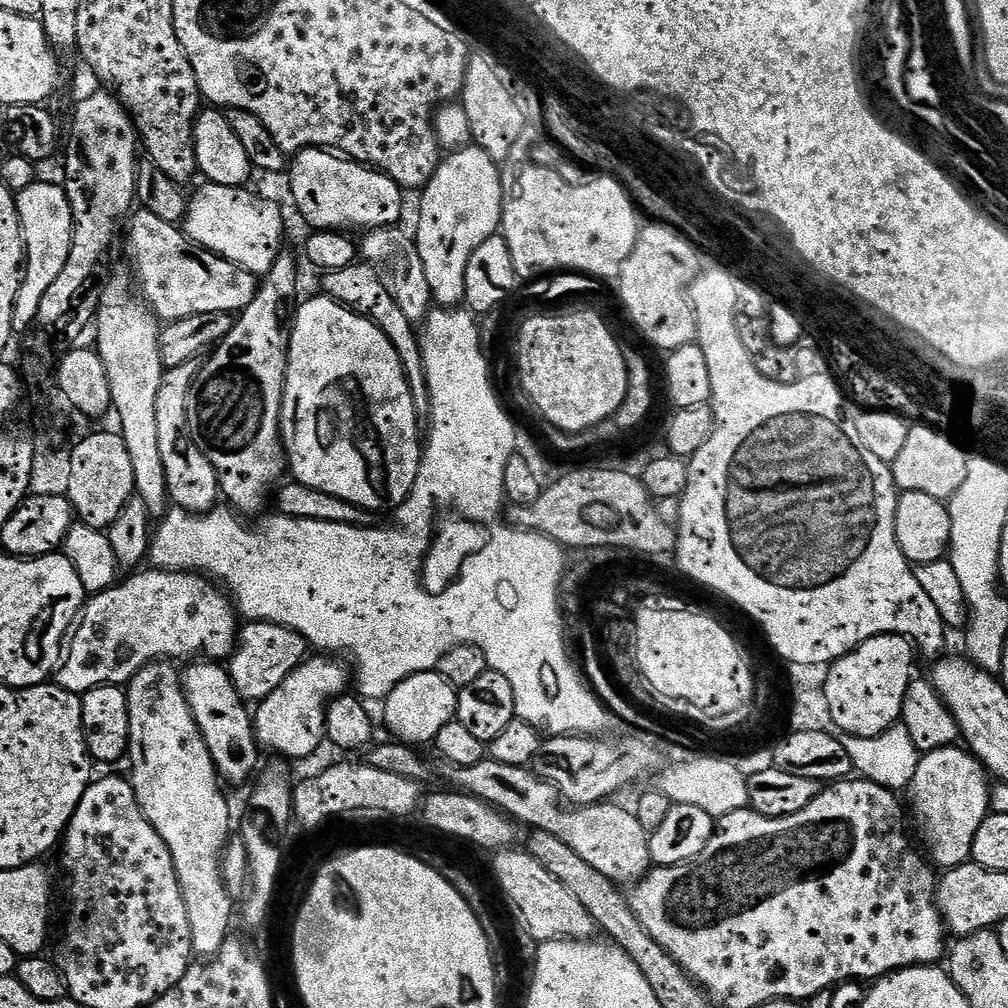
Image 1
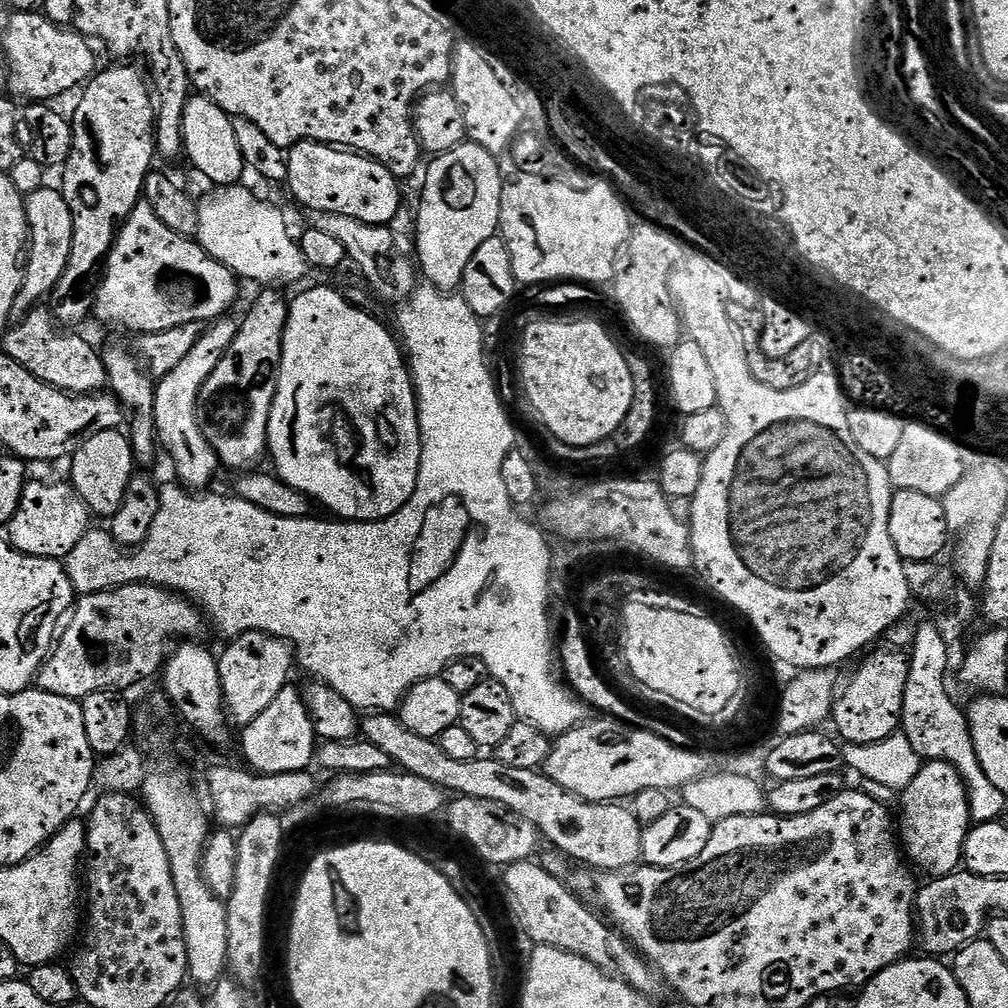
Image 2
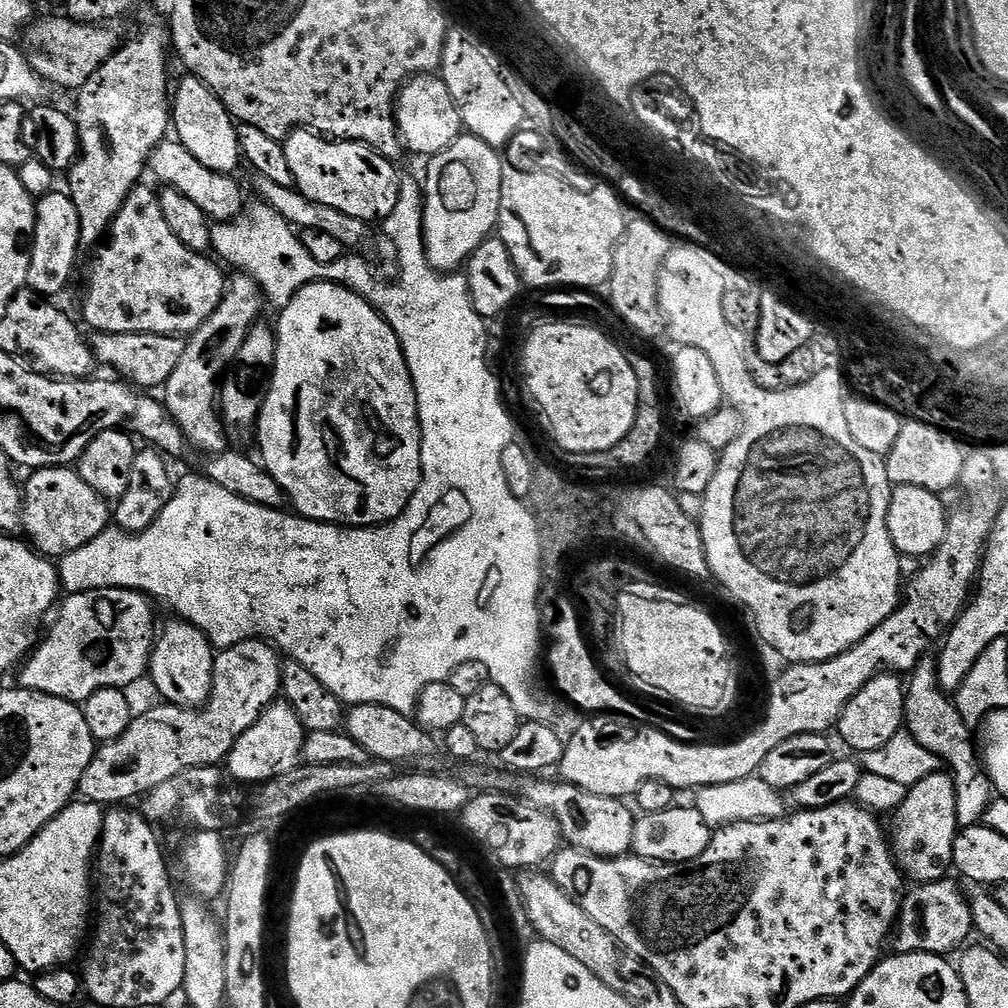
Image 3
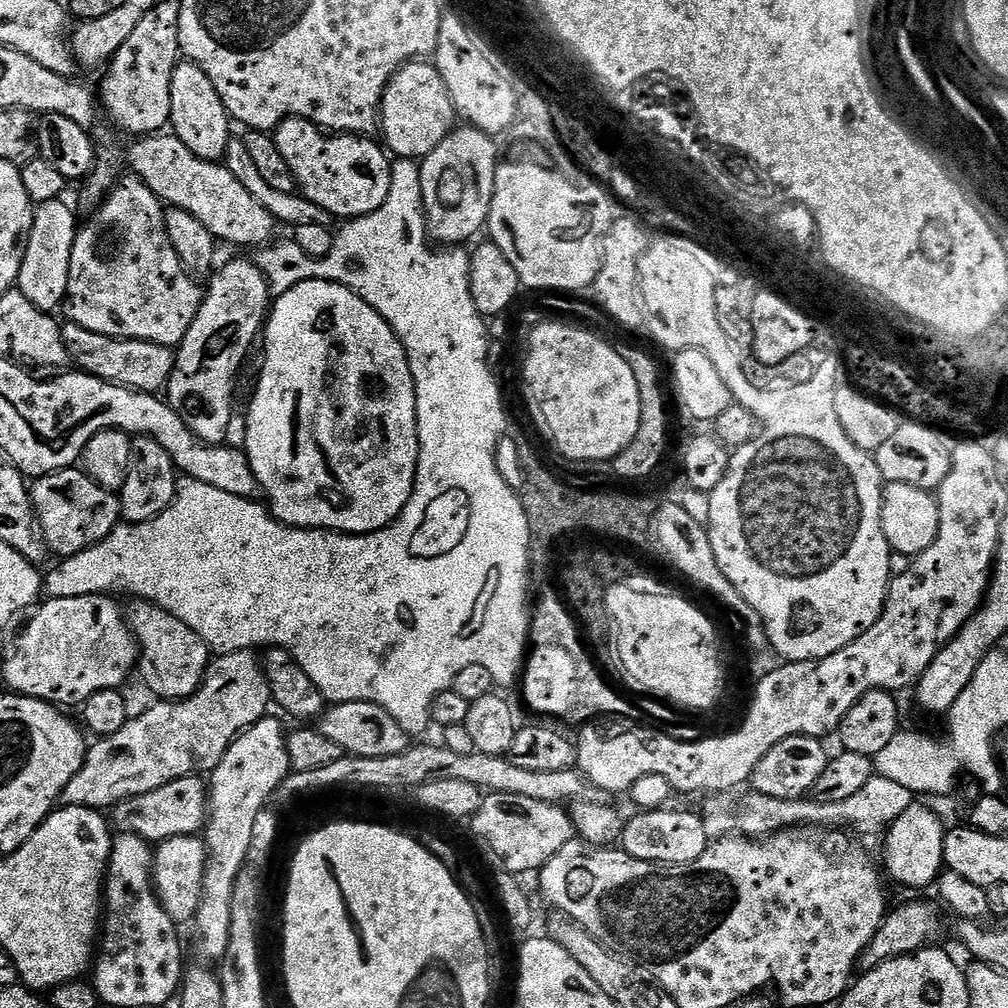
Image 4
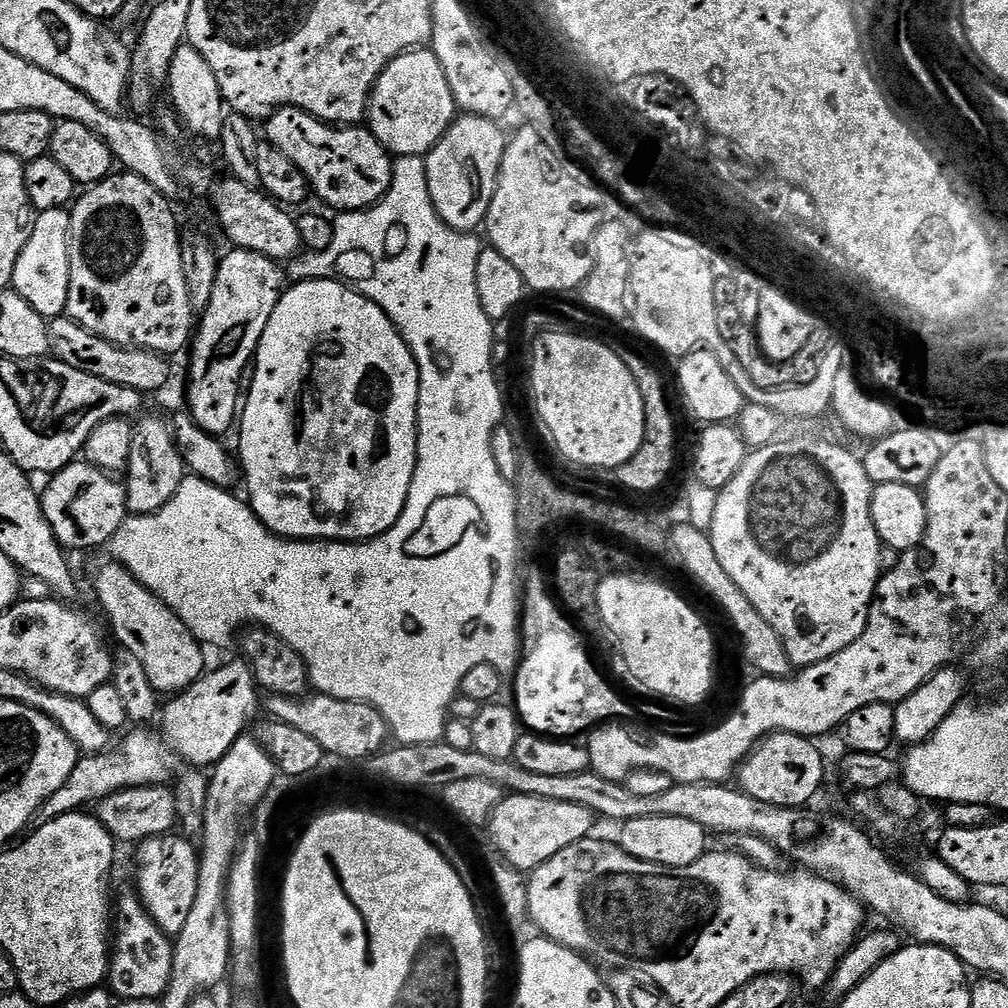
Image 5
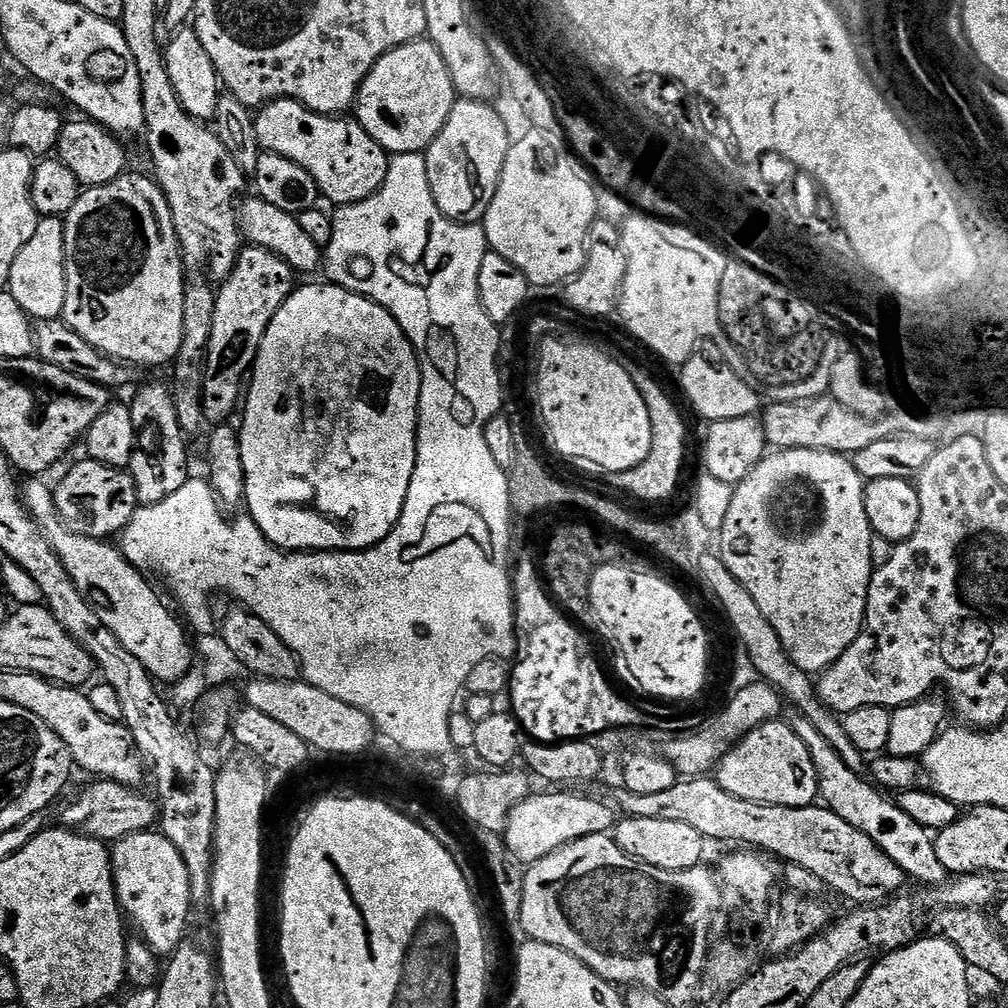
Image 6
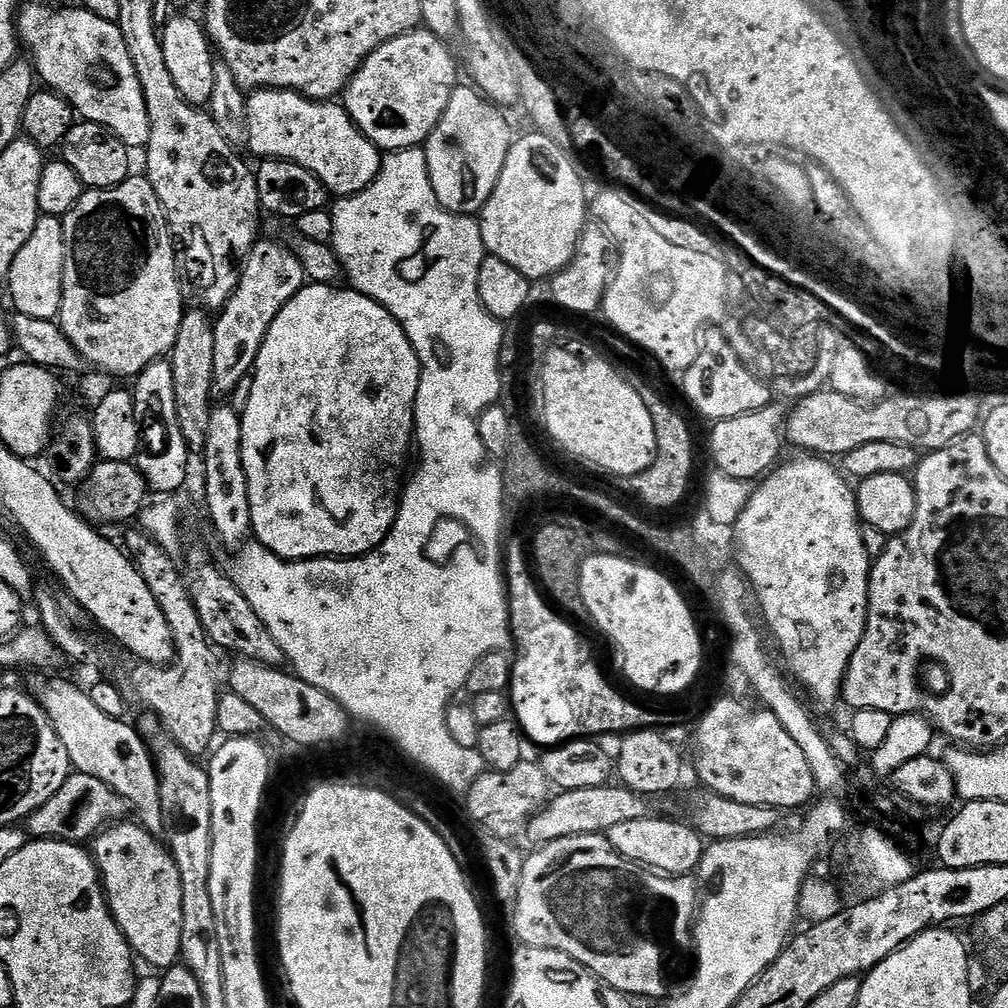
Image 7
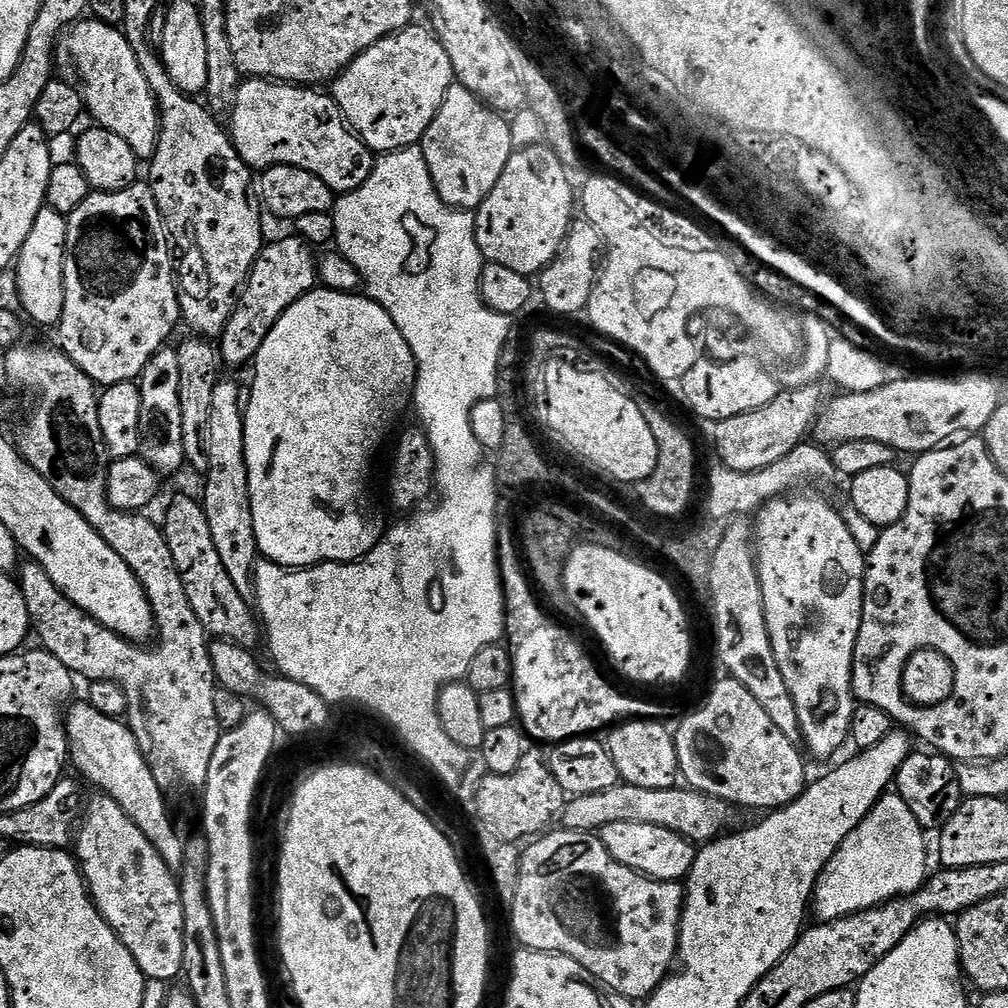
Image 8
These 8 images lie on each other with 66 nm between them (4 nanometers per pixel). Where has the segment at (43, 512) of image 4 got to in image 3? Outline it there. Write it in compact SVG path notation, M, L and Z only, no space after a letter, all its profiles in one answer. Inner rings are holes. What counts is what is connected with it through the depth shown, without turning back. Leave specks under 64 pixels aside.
M61 466L59 468L38 468L31 473L28 481L23 481L22 495L24 498L24 527L23 535L27 543L39 555L45 558L59 558L86 546L93 538L98 538L102 530L110 526L110 504L104 497L98 495L80 477L79 471L72 466Z

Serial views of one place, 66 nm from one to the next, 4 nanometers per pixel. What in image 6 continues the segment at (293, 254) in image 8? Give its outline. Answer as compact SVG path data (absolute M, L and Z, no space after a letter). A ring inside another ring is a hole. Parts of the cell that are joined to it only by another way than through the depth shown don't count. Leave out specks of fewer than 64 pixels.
M244 246L240 249L240 259L236 261L234 270L219 285L214 306L213 329L210 330L208 353L204 359L204 381L202 382L202 410L205 421L209 425L219 426L233 419L232 411L235 408L237 411L238 405L241 403L242 385L245 383L250 369L255 365L262 338L266 334L274 314L278 314L282 302L286 302L286 298L294 291L292 279L294 279L292 267L286 262L282 262L282 258L278 258L278 254L265 248Z

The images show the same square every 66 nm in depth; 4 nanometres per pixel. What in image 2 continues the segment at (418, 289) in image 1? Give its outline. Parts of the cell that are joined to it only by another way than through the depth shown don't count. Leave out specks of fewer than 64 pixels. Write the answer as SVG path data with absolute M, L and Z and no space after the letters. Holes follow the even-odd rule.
M312 211L307 213L307 227L325 231L342 243L347 259L356 264L366 278L375 294L384 302L399 306L408 303L418 287L418 268L400 250L392 228L387 225L376 225L359 222L356 218L348 218L340 214L326 214Z

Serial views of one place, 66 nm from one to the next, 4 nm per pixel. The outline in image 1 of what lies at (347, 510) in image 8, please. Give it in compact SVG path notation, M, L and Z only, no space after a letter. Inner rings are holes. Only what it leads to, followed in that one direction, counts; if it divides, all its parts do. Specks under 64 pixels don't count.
M317 294L313 300L308 300L299 305L292 322L292 330L288 337L288 376L284 380L284 401L280 411L280 435L284 442L284 450L288 458L288 466L295 483L305 484L314 490L322 490L326 494L332 494L334 498L342 498L354 506L363 508L364 511L379 514L389 508L399 508L402 501L408 497L414 482L420 473L420 461L422 459L422 428L418 425L414 398L408 389L408 383L404 377L404 367L386 334L378 330L366 317L352 311L351 308L337 304L328 296Z

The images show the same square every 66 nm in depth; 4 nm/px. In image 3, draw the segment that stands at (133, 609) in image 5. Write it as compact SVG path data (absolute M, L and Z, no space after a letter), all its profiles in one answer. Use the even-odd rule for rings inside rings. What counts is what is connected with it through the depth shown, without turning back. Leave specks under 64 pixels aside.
M172 618L168 625L159 629L152 645L152 657L148 663L147 675L152 684L161 692L163 699L179 708L201 707L212 692L212 671L216 657L212 643L202 630L187 620Z

